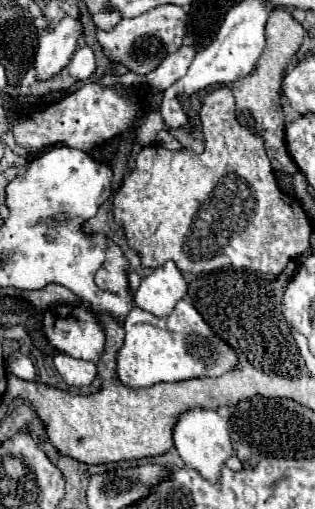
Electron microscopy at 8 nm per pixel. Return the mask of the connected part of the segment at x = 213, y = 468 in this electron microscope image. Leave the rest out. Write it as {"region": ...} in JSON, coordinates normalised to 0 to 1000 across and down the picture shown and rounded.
{"region":[[[622,800],[622,804],[603,804],[590,811],[571,811],[559,831],[552,831],[546,862],[552,862],[552,878],[565,882],[578,906],[597,917],[616,917],[622,925],[635,925],[635,933],[654,937],[660,945],[686,945],[692,941],[698,917],[737,894],[724,831],[679,804]]]}

